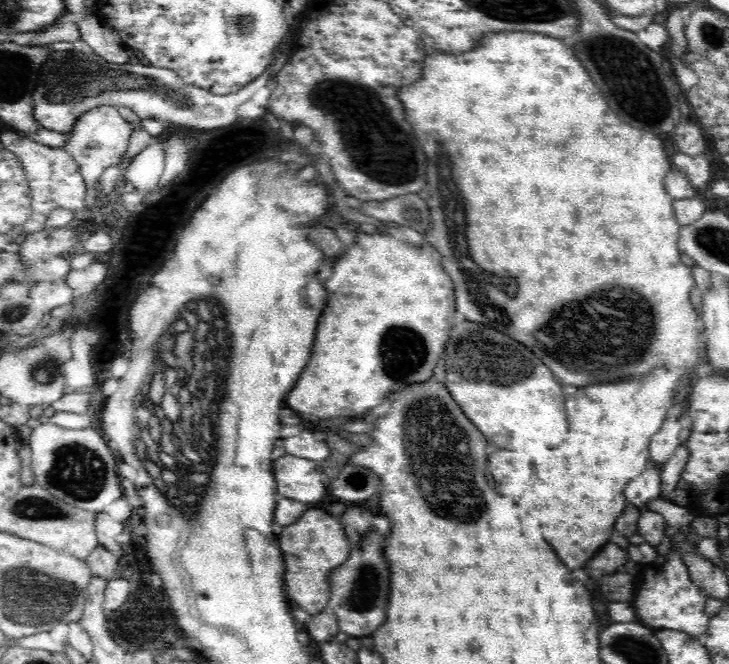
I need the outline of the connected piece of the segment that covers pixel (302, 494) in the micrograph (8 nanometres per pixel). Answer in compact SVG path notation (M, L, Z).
M276 454L273 472L278 496L300 502L316 502L324 496L324 474L319 462L292 454Z

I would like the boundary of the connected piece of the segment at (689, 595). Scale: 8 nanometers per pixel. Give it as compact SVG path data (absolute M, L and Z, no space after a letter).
M670 549L665 558L666 564L660 574L644 574L637 584L637 592L631 602L636 611L636 620L653 630L674 629L697 638L705 633L712 617L705 611L707 596L698 585L692 584L689 570L676 549Z

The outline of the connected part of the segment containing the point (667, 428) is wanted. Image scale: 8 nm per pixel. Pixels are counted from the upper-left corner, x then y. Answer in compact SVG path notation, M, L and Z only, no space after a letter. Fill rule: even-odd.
M666 418L662 423L662 428L652 436L649 446L650 463L659 466L664 470L668 458L674 453L674 449L681 444L679 434L684 427L680 425L679 419Z

